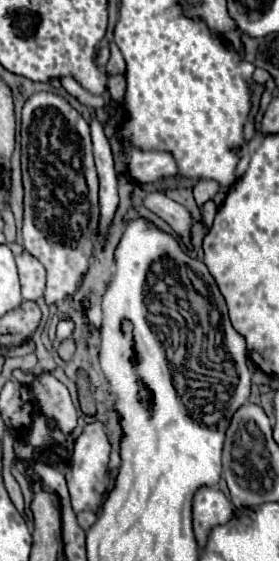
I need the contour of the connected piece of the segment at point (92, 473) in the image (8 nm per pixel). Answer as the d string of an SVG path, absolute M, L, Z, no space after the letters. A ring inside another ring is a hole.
M90 423L84 427L84 433L76 439L74 443L74 455L72 455L72 465L66 473L70 497L72 497L72 507L76 513L80 511L98 511L100 501L106 493L106 465L108 465L108 455L110 455L110 445L106 441L106 431L102 423Z

